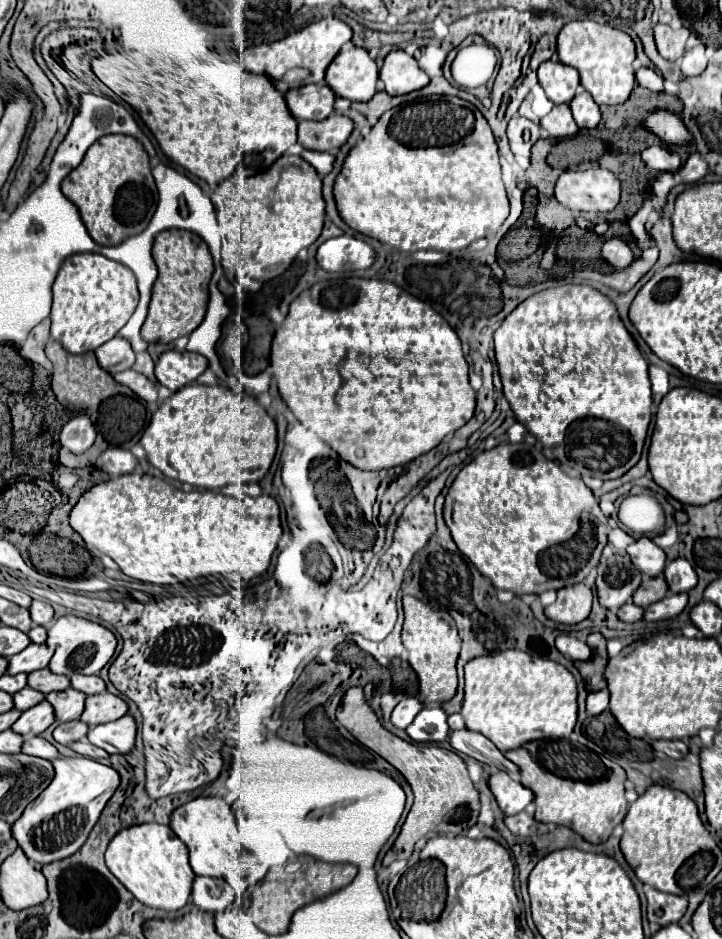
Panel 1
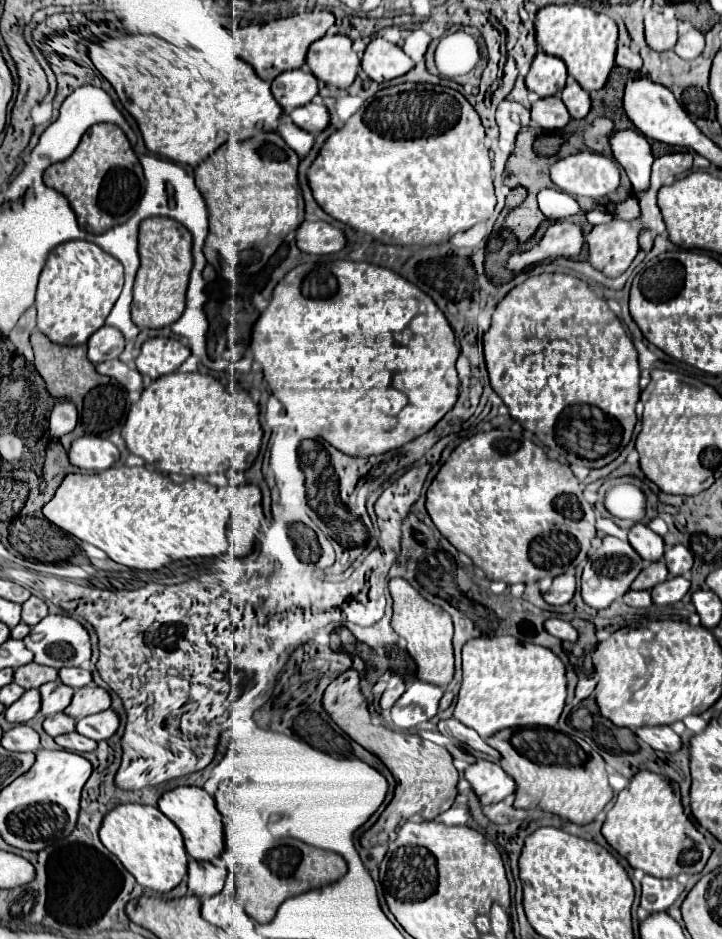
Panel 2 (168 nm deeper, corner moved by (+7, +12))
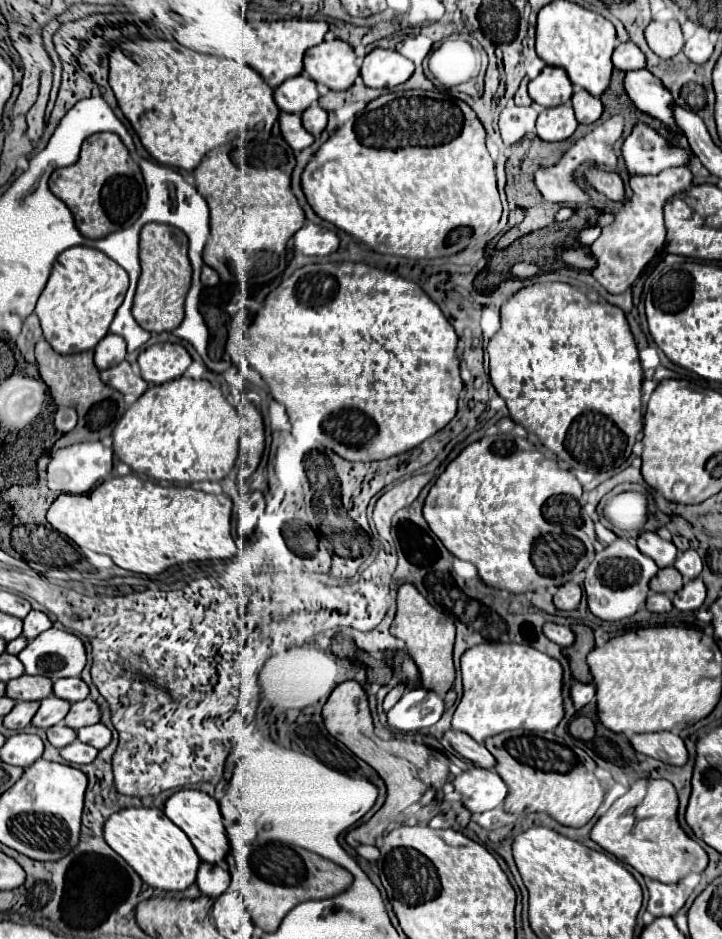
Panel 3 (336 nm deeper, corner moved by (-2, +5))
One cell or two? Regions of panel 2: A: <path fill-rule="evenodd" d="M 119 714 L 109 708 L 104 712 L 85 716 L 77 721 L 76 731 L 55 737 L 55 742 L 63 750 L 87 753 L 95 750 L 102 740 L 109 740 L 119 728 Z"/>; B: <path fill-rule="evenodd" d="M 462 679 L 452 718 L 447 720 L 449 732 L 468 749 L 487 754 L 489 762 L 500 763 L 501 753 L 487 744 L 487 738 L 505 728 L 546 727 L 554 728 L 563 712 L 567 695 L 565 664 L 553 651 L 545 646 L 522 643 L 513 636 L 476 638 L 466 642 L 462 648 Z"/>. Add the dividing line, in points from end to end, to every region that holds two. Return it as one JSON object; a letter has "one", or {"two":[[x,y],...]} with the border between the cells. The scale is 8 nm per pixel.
{"A":{"two":[[75,731],[87,737],[98,742]]},"B":{"two":[[452,718],[454,717],[460,723],[471,727],[485,740]]}}

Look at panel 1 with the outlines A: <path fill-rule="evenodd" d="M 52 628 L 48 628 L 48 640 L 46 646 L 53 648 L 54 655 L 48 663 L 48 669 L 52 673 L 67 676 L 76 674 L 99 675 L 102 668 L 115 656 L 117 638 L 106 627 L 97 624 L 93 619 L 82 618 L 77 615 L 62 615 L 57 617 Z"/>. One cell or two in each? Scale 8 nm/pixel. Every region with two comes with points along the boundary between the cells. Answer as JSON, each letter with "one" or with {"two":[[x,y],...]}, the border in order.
{"A":"one"}

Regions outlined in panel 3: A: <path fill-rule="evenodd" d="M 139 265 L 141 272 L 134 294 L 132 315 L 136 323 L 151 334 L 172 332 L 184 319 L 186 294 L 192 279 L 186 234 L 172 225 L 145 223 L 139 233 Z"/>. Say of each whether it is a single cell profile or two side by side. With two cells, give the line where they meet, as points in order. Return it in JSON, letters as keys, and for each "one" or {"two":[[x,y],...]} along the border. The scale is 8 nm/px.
{"A":"one"}

